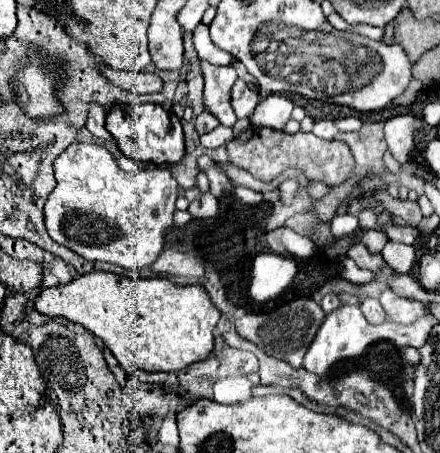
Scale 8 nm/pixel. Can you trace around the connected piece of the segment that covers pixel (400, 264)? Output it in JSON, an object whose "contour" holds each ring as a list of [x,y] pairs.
{"contour":[[[387,241],[385,249],[383,249],[383,259],[387,261],[387,265],[393,271],[397,271],[397,273],[409,273],[409,269],[415,263],[415,249],[411,245]]]}

